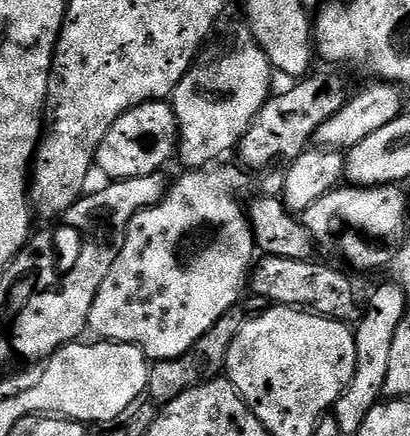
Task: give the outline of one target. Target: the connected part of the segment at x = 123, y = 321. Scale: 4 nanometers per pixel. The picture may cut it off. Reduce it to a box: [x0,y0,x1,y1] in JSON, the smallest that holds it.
[88,167,258,362]

